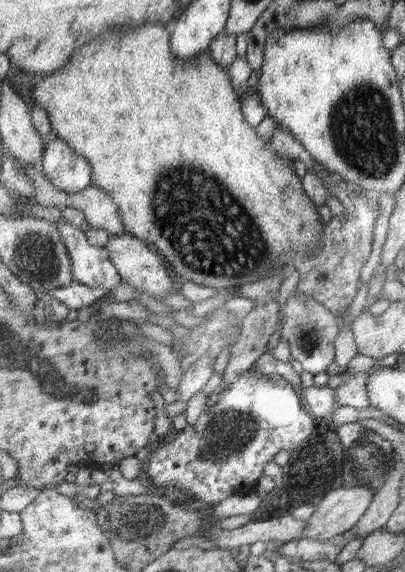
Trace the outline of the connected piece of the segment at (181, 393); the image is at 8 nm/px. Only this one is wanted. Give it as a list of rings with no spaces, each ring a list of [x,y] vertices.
[[[207,355],[194,362],[183,374],[183,379],[174,389],[178,392],[175,401],[189,402],[193,398],[193,394],[203,391],[205,384],[213,376],[213,372],[215,372],[213,363],[211,363],[211,358]]]

